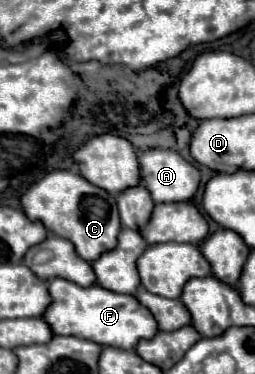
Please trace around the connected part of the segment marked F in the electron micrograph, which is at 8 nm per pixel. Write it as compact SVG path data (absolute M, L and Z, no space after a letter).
M51 279L47 287L51 303L45 309L43 319L55 335L79 335L79 339L91 339L99 345L133 349L139 339L151 339L159 331L153 315L139 305L133 295L113 293L99 285L79 287L65 279Z

